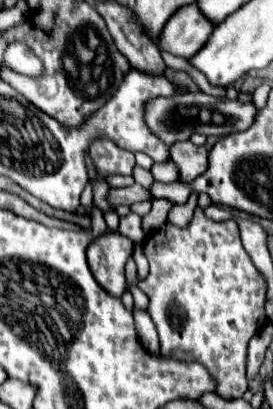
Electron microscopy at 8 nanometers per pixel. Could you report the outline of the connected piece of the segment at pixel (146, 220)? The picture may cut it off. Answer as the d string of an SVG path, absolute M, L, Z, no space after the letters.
M155 198L152 200L152 208L148 215L142 218L142 228L147 235L153 234L166 220L174 203L169 199Z

